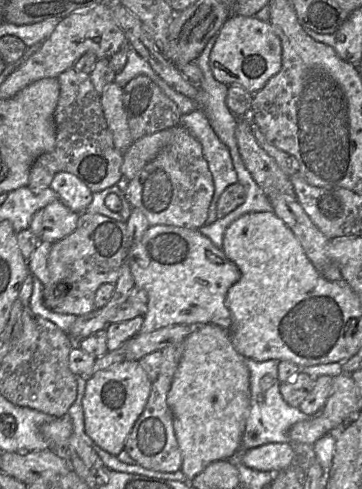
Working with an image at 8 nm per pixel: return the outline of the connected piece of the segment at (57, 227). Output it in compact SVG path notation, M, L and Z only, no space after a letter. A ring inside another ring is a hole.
M61 200L43 208L41 241L55 243L70 235L77 227L79 214L69 209Z

